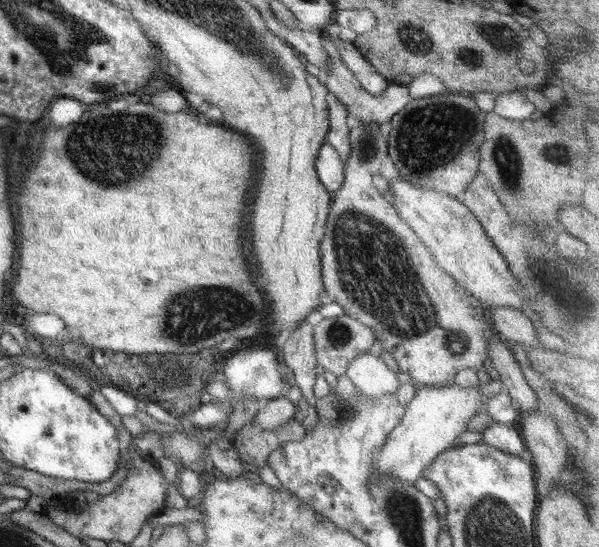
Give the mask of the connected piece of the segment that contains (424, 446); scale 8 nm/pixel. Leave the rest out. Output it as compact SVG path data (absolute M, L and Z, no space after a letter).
M481 382L477 388L463 388L456 383L443 387L418 385L415 396L405 407L401 423L374 453L373 463L378 473L414 484L422 477L422 471L467 431L469 419L478 413L477 406L485 401L481 397L483 385Z

